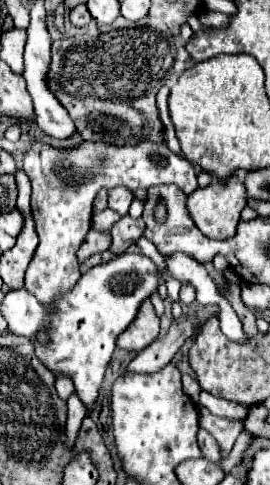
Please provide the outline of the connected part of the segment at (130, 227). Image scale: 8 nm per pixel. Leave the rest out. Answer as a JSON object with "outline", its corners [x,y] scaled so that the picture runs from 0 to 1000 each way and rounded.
{"outline":[[[452,445],[444,458],[430,458],[407,474],[415,482],[415,503],[407,503],[407,520],[422,528],[467,520],[467,511],[481,503],[496,503],[519,487],[526,487],[526,449],[519,454],[489,454],[481,445]]]}

